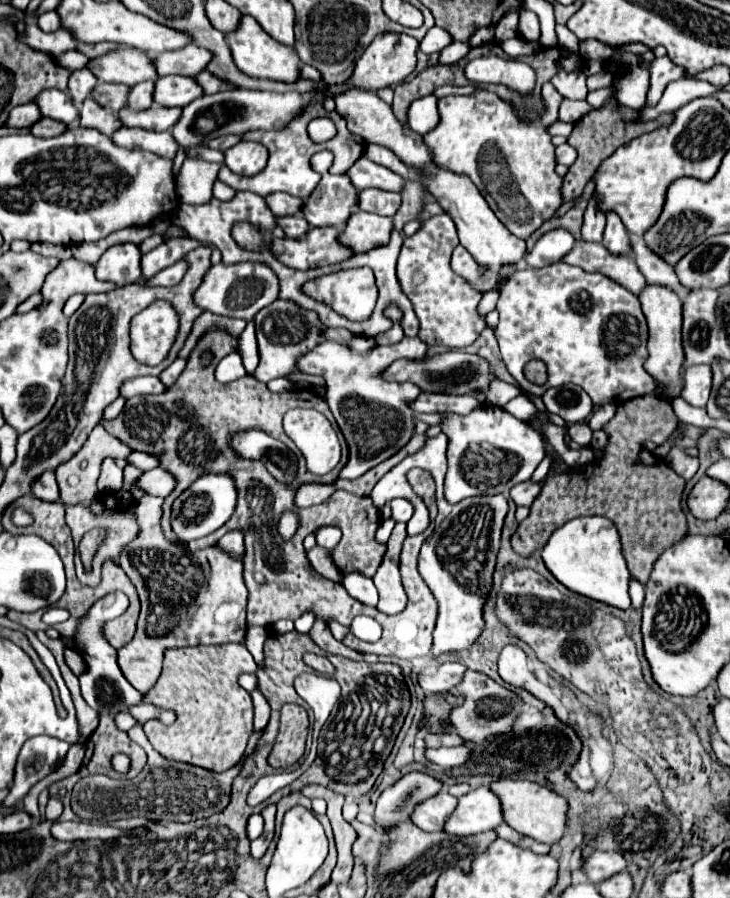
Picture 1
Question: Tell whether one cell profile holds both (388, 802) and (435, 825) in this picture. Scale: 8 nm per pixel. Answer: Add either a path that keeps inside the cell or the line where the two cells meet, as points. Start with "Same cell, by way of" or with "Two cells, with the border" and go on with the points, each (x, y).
Two cells, with the border (410, 822), (410, 816), (415, 805), (421, 801), (426, 801), (429, 797), (433, 797), (443, 787)

